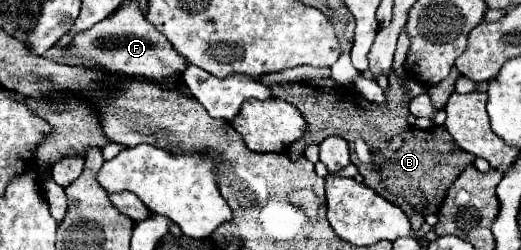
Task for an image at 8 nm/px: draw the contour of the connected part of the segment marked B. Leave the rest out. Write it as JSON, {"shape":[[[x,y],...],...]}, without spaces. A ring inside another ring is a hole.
{"shape":[[[390,74],[390,86],[388,86],[388,90],[386,90],[386,102],[384,102],[384,104],[368,102],[368,100],[362,98],[356,90],[348,90],[348,88],[344,88],[344,86],[338,86],[336,92],[324,92],[324,94],[320,94],[320,90],[316,90],[316,88],[306,88],[306,86],[300,84],[300,82],[290,82],[290,84],[276,84],[276,86],[272,86],[274,98],[286,100],[286,102],[290,102],[292,106],[296,106],[296,108],[302,112],[302,116],[306,118],[308,126],[310,126],[308,132],[306,132],[306,136],[304,136],[304,140],[302,140],[300,144],[292,144],[292,148],[288,150],[288,156],[290,156],[292,160],[298,160],[298,158],[304,154],[304,146],[308,146],[308,144],[320,144],[320,142],[322,142],[324,138],[328,138],[330,134],[332,134],[332,136],[342,136],[342,138],[350,144],[350,150],[352,150],[356,138],[364,140],[366,146],[368,146],[368,150],[370,150],[370,154],[372,154],[374,164],[362,164],[362,162],[356,158],[356,154],[352,154],[352,162],[358,166],[358,172],[364,176],[364,184],[368,184],[368,186],[370,186],[374,192],[378,192],[382,198],[386,198],[388,202],[396,204],[398,208],[402,208],[402,210],[406,212],[406,216],[408,216],[408,220],[410,220],[414,232],[418,232],[418,230],[422,228],[424,218],[426,218],[428,214],[436,214],[436,212],[438,212],[438,204],[436,204],[434,200],[440,200],[440,198],[446,194],[446,190],[448,190],[448,186],[452,184],[452,180],[464,170],[464,166],[474,162],[474,156],[472,156],[472,154],[468,154],[468,152],[464,152],[464,150],[460,150],[460,148],[454,148],[452,136],[450,136],[442,126],[430,128],[430,130],[420,130],[420,128],[408,124],[408,120],[406,120],[406,116],[408,116],[408,100],[410,100],[412,96],[424,94],[424,92],[426,92],[426,88],[424,88],[420,82],[416,82],[416,80],[412,80],[412,78],[404,78],[404,80],[402,80],[402,78],[398,78],[396,74]]]}

